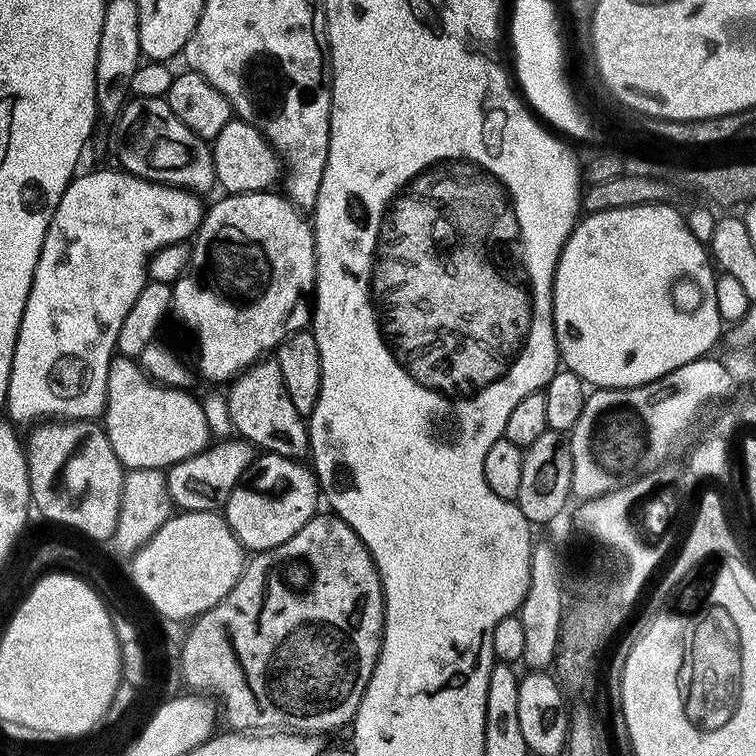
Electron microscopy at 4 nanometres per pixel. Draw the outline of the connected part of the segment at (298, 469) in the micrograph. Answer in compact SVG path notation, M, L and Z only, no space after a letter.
M270 452L253 459L224 503L222 515L245 549L255 554L282 546L282 542L294 538L294 534L298 534L298 530L317 515L316 503L321 503L321 500L315 471L307 463Z

